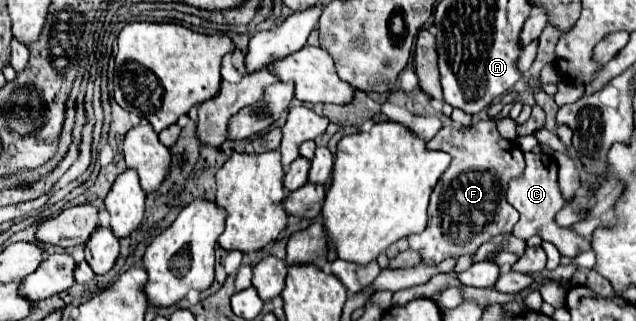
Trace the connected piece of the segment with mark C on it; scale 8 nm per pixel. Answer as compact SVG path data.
M526 152L526 170L524 170L522 178L510 182L510 190L506 192L506 198L510 200L510 204L520 212L520 220L516 222L512 234L522 240L528 240L530 236L538 234L538 236L542 236L542 240L552 242L560 250L560 254L574 258L576 254L590 250L590 242L586 238L582 238L580 234L576 234L572 228L556 226L554 216L564 206L564 198L560 194L556 178L558 178L558 164L550 154Z

